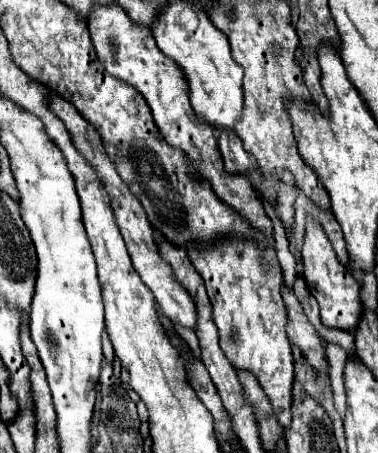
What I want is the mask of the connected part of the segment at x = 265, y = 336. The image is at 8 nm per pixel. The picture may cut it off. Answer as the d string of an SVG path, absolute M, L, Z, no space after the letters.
M221 240L213 248L205 248L201 252L195 252L193 248L187 250L195 270L201 274L205 280L205 288L209 294L209 300L213 304L213 320L219 330L219 346L223 348L227 360L237 372L251 372L261 388L265 390L273 414L283 430L291 426L291 390L293 390L293 358L291 358L291 344L287 338L287 306L281 298L281 268L275 258L275 250L267 250L263 256L257 250L253 242L243 242L243 240Z

